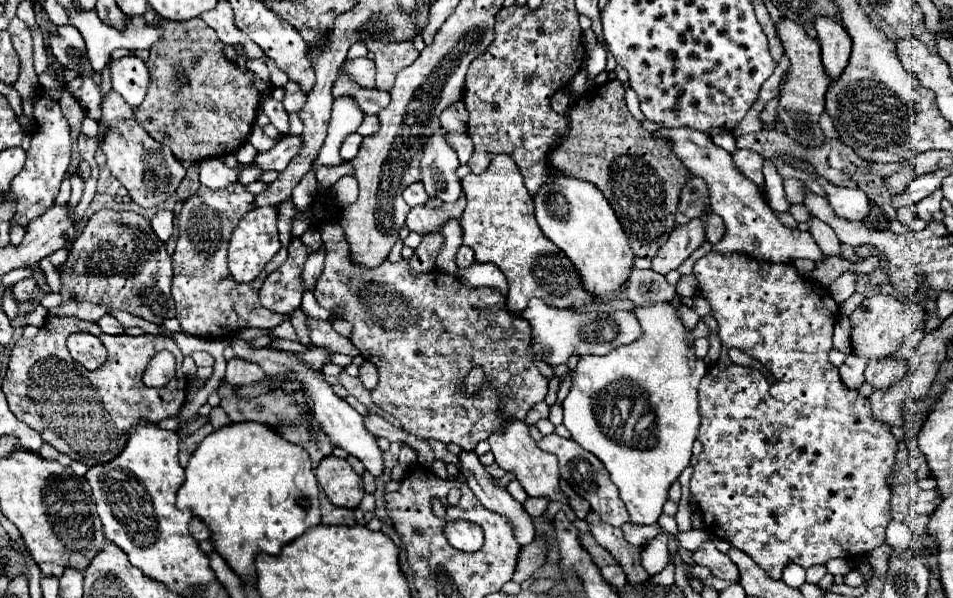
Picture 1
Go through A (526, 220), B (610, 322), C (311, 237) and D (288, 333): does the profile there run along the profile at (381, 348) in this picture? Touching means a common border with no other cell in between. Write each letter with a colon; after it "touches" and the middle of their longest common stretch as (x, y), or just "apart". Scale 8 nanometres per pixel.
A: touches (509, 310)
B: touches (529, 329)
C: touches (321, 237)
D: apart

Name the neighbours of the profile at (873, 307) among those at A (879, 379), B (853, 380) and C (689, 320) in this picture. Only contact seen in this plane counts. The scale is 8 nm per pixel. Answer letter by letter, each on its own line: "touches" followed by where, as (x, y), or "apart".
A: touches (879, 357)
B: touches (860, 356)
C: apart

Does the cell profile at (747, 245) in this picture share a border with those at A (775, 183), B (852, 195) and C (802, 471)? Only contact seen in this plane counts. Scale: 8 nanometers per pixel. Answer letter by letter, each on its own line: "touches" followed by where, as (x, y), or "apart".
A: touches (767, 202)
B: apart
C: touches (766, 261)

